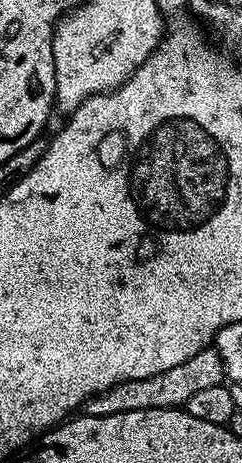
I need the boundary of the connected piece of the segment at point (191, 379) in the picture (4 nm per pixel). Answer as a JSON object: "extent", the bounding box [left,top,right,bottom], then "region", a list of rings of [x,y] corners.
{"extent":[82,347,224,416],"region":[[[214,347],[197,353],[189,362],[181,362],[181,366],[173,366],[173,370],[165,370],[161,374],[153,374],[153,378],[133,378],[129,382],[121,382],[83,403],[82,411],[89,416],[108,416],[109,414],[125,414],[129,410],[157,410],[158,408],[178,408],[186,406],[189,398],[209,386],[224,383],[223,360]]]}

